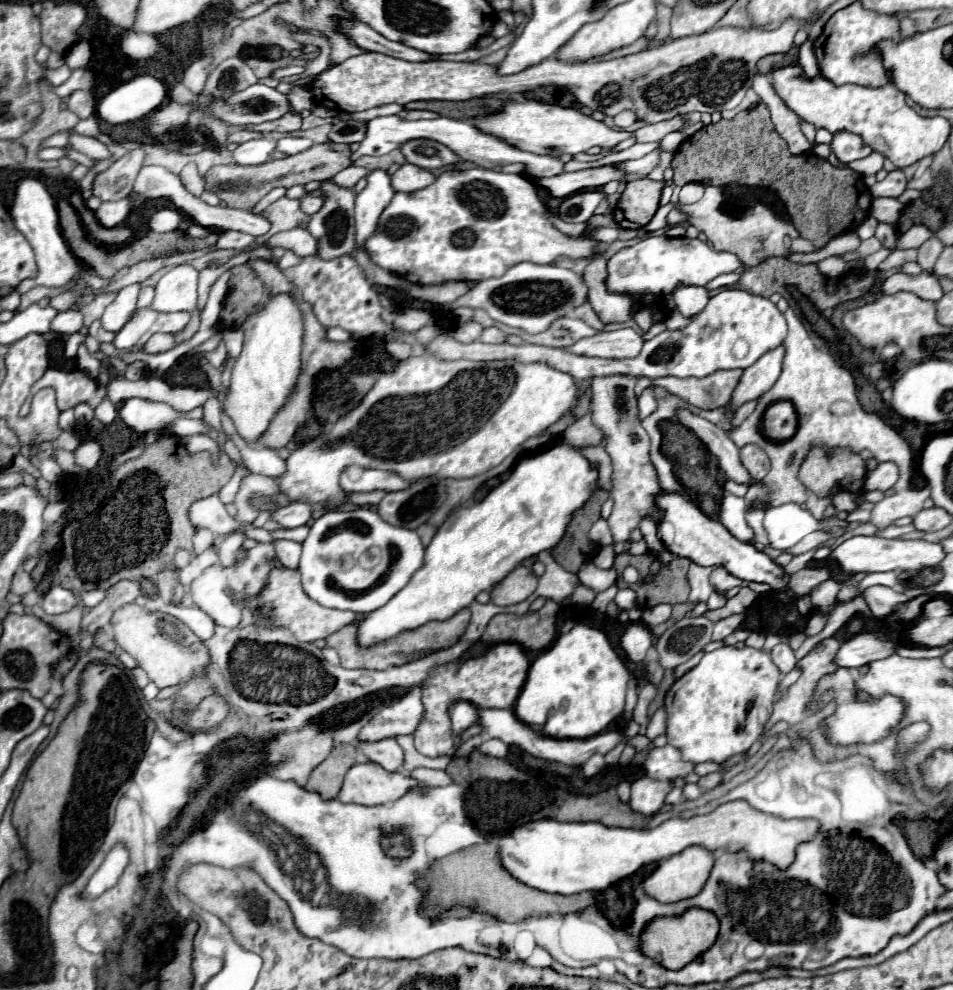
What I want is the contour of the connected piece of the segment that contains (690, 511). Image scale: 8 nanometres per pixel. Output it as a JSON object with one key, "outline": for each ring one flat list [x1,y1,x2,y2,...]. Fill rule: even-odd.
{"outline":[[664,492,660,498,656,498,656,504,664,510,664,518,658,526,658,536,662,538,664,546,672,550,672,554,688,558,698,566,724,566,732,576,740,580,768,584,774,590,788,586,790,576,784,572,782,566,778,566,754,544,740,542,738,538,734,538,718,520,702,514,702,510,696,504,688,502,682,494]]}

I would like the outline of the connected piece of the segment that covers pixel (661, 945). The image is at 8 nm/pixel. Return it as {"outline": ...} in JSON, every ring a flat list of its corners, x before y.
{"outline":[[688,910,678,918,654,918,648,930,642,934,642,952,668,970,680,970,686,964,700,960,702,954,712,948,720,932,720,920,708,910]]}

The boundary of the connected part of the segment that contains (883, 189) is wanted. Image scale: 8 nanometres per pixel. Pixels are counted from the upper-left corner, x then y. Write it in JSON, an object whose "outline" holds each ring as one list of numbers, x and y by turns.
{"outline":[[894,170,890,172,882,182,876,182,870,192,874,198,878,196,888,196,888,198,898,198,902,196,906,190,906,176,902,174,902,170]]}

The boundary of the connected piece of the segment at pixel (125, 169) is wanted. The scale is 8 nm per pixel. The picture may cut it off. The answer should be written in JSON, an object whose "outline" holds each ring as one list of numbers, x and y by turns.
{"outline":[[132,150,118,158,110,168,100,172,94,180,94,196,102,202,122,200,132,192,134,178,144,162,142,150]]}

